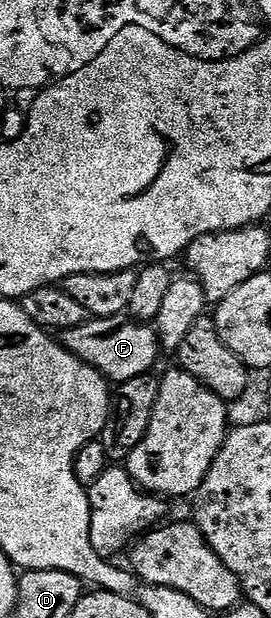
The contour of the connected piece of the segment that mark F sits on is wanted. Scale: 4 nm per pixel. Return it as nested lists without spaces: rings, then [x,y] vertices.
[[[126,314],[96,316],[85,320],[80,326],[72,326],[72,330],[64,330],[60,339],[69,352],[92,366],[114,386],[145,372],[153,373],[154,363],[160,357],[157,331],[149,323],[139,322]]]

